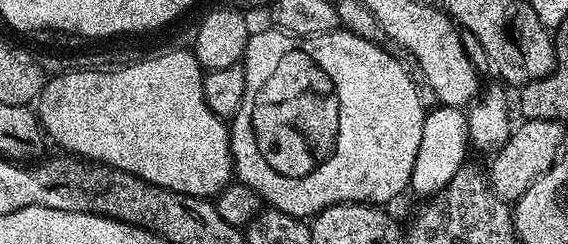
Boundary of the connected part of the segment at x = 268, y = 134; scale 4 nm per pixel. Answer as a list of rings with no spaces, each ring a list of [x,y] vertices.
[[[269,30],[255,31],[250,37],[246,54],[240,61],[240,67],[246,72],[244,86],[244,102],[240,110],[232,118],[230,129],[230,158],[232,172],[241,183],[247,184],[273,211],[283,212],[299,218],[313,218],[325,208],[333,204],[367,204],[386,206],[389,200],[394,200],[402,191],[409,189],[416,154],[420,147],[421,131],[427,114],[427,109],[421,102],[419,85],[414,85],[410,72],[390,52],[385,52],[382,44],[373,44],[356,34],[339,30],[320,34],[319,36],[293,36],[287,32]]]

